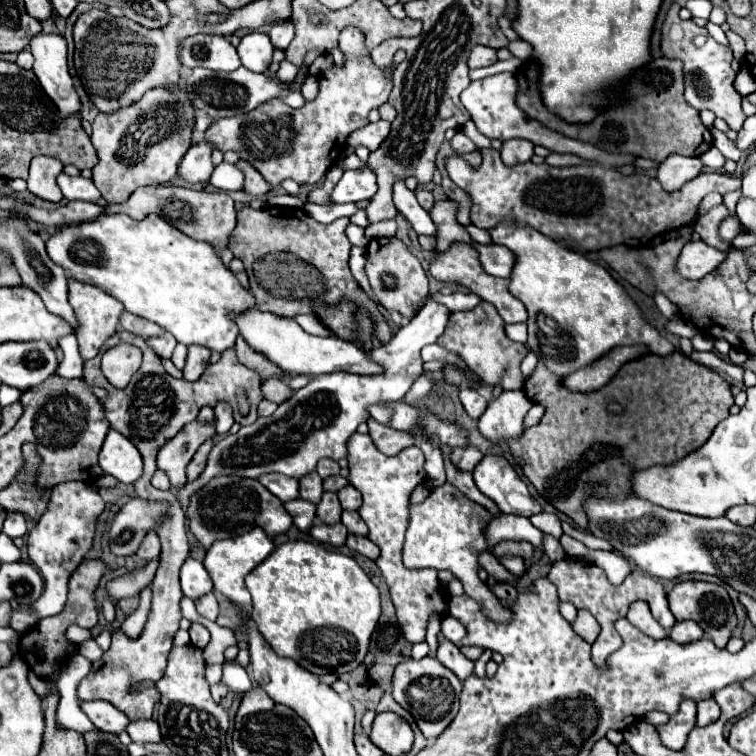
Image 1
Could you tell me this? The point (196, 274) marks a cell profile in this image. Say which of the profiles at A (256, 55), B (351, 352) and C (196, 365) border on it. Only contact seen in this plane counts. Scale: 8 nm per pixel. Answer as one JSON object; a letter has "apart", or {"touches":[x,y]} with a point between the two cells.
{"A":"apart","B":{"touches":[237,312]},"C":{"touches":[201,345]}}

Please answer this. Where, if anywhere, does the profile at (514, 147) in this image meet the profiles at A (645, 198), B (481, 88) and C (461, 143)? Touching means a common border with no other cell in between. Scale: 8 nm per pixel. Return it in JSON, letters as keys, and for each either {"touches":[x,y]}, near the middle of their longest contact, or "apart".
{"A":{"touches":[511,165]},"B":{"touches":[521,138]},"C":"apart"}

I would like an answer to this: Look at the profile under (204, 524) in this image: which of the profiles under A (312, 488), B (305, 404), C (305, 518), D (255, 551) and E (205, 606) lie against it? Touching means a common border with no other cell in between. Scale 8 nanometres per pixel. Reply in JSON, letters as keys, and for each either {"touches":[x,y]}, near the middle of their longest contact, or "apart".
{"A":"apart","B":{"touches":[219,476]},"C":{"touches":[288,514]},"D":{"touches":[241,534]},"E":"apart"}

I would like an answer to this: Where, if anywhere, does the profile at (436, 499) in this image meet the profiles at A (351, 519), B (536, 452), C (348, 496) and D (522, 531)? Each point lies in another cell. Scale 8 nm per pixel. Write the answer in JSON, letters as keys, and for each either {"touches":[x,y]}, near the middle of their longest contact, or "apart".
{"A":"apart","B":"apart","C":"apart","D":{"touches":[487,532]}}

